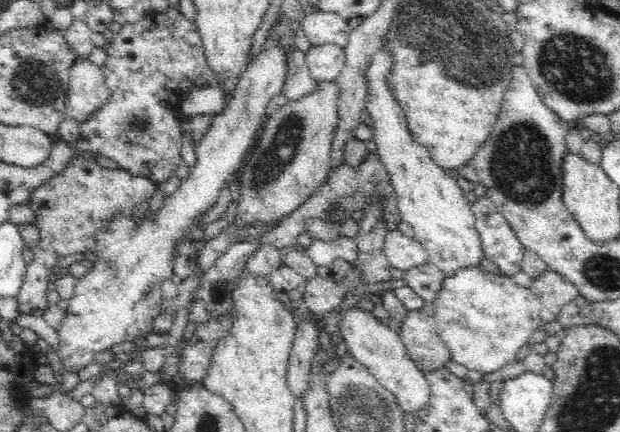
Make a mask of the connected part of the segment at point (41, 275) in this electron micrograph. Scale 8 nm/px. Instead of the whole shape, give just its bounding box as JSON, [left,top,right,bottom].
[16,157,158,316]

